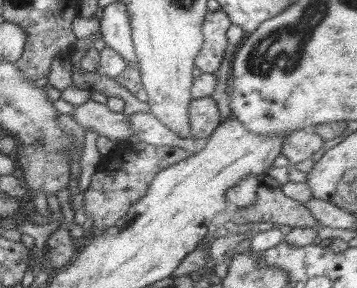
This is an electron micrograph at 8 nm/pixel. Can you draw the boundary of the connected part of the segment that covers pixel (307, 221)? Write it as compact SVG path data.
M265 173L258 174L257 179L256 200L252 206L237 206L234 223L251 226L287 224L292 228L316 228L318 231L323 228L308 207L282 192L282 185L276 179Z

